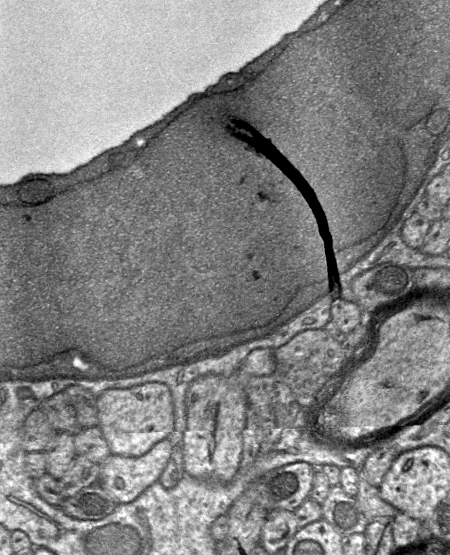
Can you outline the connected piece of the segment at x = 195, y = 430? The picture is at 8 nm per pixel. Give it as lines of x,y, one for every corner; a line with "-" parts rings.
255,349
233,375
206,375
190,384
186,393
187,424
181,443
185,475
211,483
228,483
235,477
241,462
243,432
249,408
245,387
254,376
275,373
273,351

